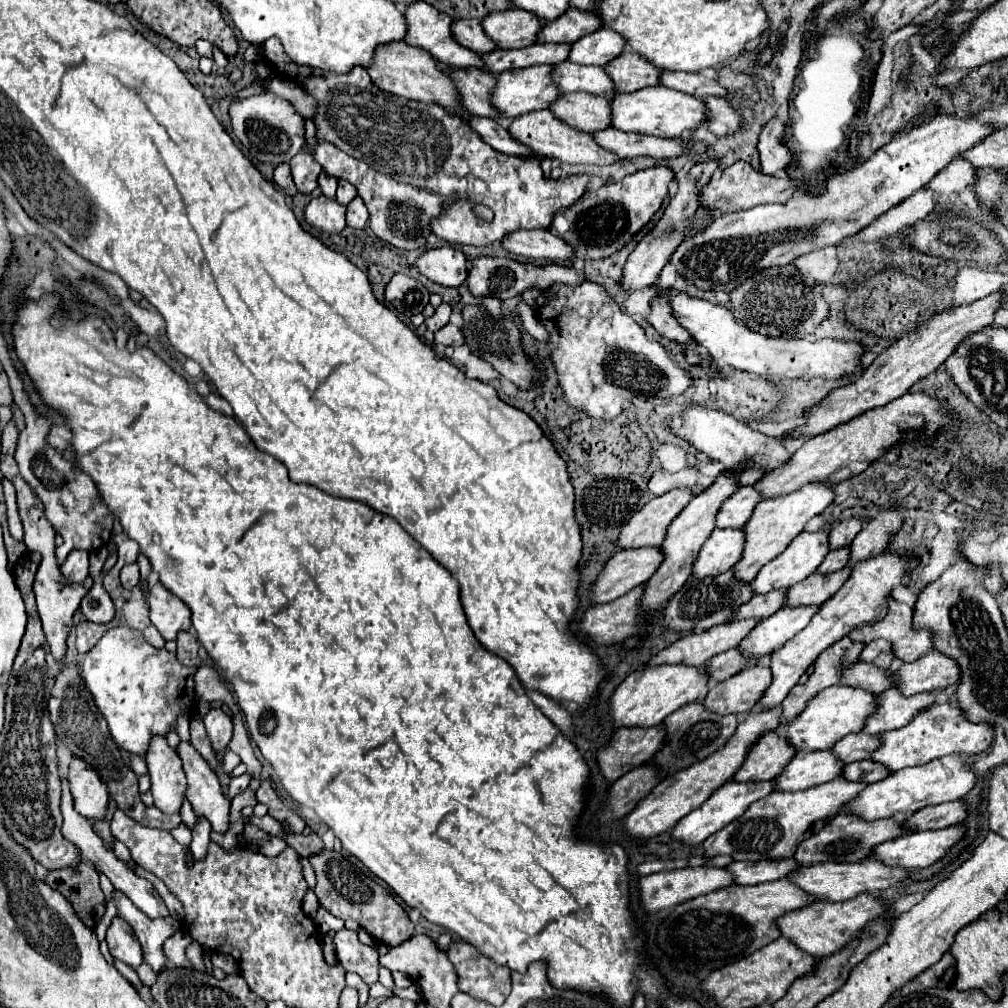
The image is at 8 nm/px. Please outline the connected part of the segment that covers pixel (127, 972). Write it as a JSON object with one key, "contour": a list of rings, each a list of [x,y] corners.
{"contour":[[[114,960],[113,963],[116,966],[116,970],[122,974],[122,976],[126,976],[126,980],[130,980],[136,988],[140,988],[140,980],[138,980],[138,974],[136,974],[136,970],[132,970],[132,968],[128,968],[126,964],[122,964],[122,962],[118,962],[118,960]]]}

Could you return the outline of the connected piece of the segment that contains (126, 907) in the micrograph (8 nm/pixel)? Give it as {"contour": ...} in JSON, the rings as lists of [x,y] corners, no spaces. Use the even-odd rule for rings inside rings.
{"contour":[[[118,890],[112,892],[112,898],[106,902],[114,902],[118,916],[122,916],[122,920],[126,920],[134,934],[138,936],[142,950],[144,950],[144,962],[150,964],[154,968],[154,972],[160,972],[166,966],[166,956],[162,954],[162,944],[166,938],[174,936],[180,928],[180,922],[174,918],[158,918],[158,920],[150,920],[144,912],[138,912],[138,908],[134,908],[134,904],[130,904],[130,900],[126,900],[126,896],[122,896]]]}

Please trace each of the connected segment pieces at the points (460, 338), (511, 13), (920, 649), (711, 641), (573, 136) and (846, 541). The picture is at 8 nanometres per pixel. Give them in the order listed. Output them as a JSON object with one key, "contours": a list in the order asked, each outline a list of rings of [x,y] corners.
{"contours":[[[[446,324],[444,328],[440,328],[436,332],[436,342],[444,344],[444,346],[462,346],[464,344],[464,334],[458,326]]],[[[508,8],[504,12],[490,12],[486,20],[480,20],[482,28],[486,28],[486,36],[498,44],[498,48],[524,48],[536,42],[536,32],[540,30],[540,18],[536,18],[530,12],[518,10],[518,8]]],[[[888,600],[888,614],[878,624],[868,624],[864,628],[856,628],[850,632],[850,638],[856,642],[866,642],[874,638],[884,638],[892,644],[892,652],[902,662],[914,662],[922,654],[932,650],[932,640],[928,630],[914,632],[912,630],[912,608]]],[[[740,620],[734,624],[714,626],[702,634],[690,634],[678,638],[674,644],[658,652],[648,660],[646,666],[662,666],[662,664],[686,664],[686,666],[702,666],[712,656],[736,648],[736,644],[754,628],[758,620]]],[[[538,110],[538,112],[528,112],[526,116],[516,116],[510,122],[508,132],[510,136],[514,136],[514,140],[518,140],[518,144],[526,144],[532,152],[548,156],[564,164],[600,164],[602,166],[602,164],[612,164],[618,160],[612,152],[600,148],[590,134],[578,132],[566,126],[564,122],[556,120],[550,110]]],[[[850,518],[840,522],[828,536],[830,540],[830,550],[838,550],[838,548],[848,548],[854,540],[854,536],[862,530],[862,518]]]]}

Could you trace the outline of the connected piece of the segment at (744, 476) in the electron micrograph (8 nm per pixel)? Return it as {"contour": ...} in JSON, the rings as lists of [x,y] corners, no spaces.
{"contour":[[[756,468],[742,470],[742,472],[738,472],[738,484],[740,486],[748,486],[748,484],[754,484],[756,480],[760,480],[762,476],[764,476],[764,472],[762,470],[756,470]]]}

